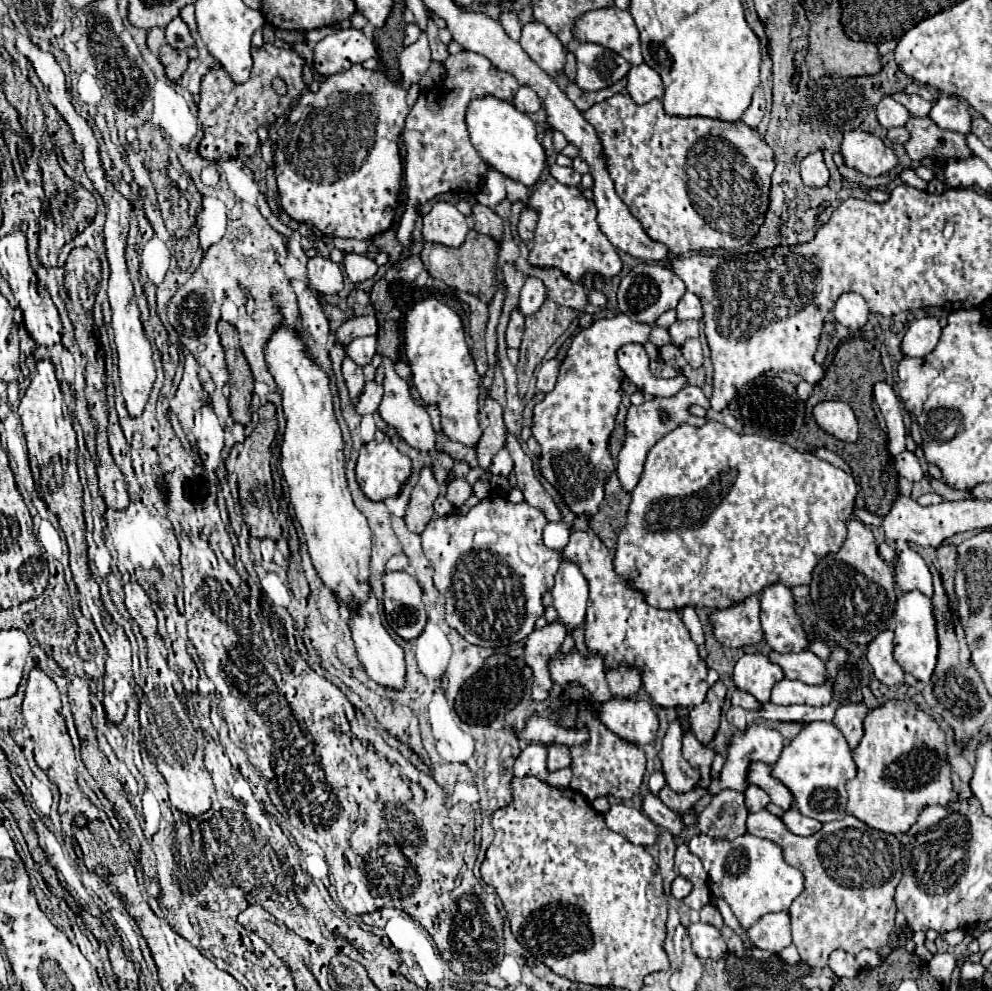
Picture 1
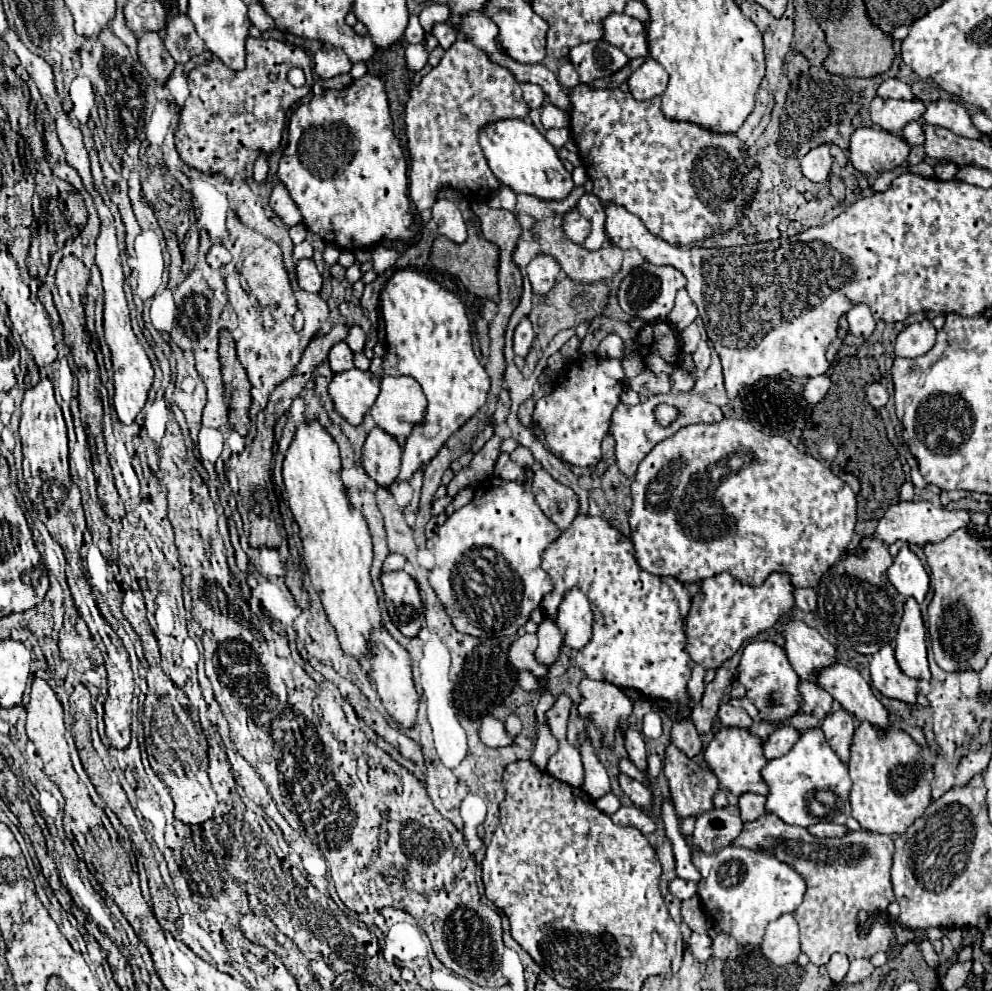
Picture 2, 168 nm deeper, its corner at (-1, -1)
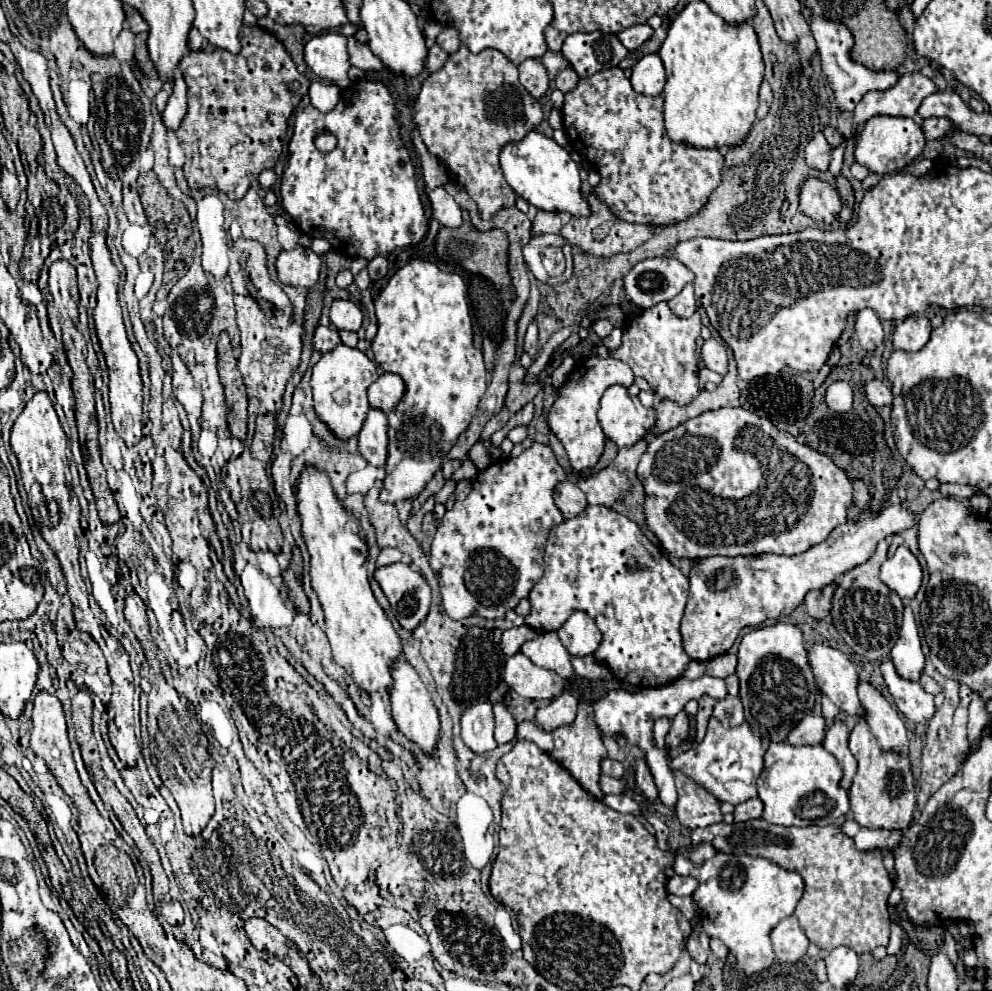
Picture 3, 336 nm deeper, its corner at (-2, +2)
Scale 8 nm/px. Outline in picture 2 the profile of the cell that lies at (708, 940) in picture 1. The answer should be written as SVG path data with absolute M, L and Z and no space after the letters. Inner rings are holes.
M692 933L690 941L688 941L688 947L690 947L690 951L694 953L694 957L696 957L698 961L702 961L702 963L706 963L706 961L712 957L712 939L710 939L706 933L704 933L704 935Z

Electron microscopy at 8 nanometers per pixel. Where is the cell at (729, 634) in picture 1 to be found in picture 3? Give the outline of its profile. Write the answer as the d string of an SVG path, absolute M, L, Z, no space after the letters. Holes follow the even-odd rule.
M893 504L875 518L867 516L865 520L849 520L847 524L837 526L825 542L797 556L759 554L735 558L709 556L695 560L689 574L689 602L681 620L683 650L691 660L699 662L707 662L729 652L745 626L759 626L769 618L775 620L791 614L809 590L823 588L847 570L863 564L873 554L879 540L903 532L911 524L913 514L901 504Z

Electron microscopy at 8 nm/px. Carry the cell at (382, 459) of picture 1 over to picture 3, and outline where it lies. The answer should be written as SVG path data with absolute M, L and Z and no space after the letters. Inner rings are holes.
M369 408L359 432L359 454L373 466L383 466L387 460L387 414Z

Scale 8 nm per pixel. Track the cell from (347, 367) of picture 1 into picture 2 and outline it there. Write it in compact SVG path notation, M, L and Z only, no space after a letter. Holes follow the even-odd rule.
M344 341L332 347L328 361L334 373L344 373L344 371L354 369L354 353L350 353L350 347Z

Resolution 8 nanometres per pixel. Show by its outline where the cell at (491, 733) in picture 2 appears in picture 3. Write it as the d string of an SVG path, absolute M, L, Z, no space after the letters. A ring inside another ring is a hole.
M477 702L461 714L461 738L477 754L485 754L497 748L493 738L493 710L489 702Z

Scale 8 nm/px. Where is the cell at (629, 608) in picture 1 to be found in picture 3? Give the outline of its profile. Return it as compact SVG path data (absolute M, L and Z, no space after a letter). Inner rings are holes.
M587 506L581 514L561 522L549 532L543 568L543 578L529 594L531 612L525 616L527 626L537 632L557 631L573 612L585 611L595 619L603 634L595 656L613 672L615 678L629 682L631 686L653 688L665 686L683 676L691 658L681 646L679 624L687 604L689 580L635 522L607 506Z

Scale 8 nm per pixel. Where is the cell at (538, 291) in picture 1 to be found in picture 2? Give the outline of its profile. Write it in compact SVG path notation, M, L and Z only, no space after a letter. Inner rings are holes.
M536 255L528 267L528 277L534 295L546 295L554 287L554 277L560 271L560 265L550 255Z

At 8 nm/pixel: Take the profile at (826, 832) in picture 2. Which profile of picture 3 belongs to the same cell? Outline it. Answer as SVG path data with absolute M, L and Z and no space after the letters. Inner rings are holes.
M853 818L845 820L841 824L841 830L855 840L861 852L879 850L881 854L887 854L887 852L893 852L901 844L901 838L903 838L901 830L885 830L885 828L871 830L871 828L859 826Z

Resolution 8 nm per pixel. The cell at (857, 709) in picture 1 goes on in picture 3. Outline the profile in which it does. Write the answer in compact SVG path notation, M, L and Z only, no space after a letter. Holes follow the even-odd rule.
M835 720L833 726L827 728L827 736L825 736L825 742L823 742L825 750L831 752L837 758L839 766L843 768L843 778L841 778L839 786L845 788L845 790L849 790L851 780L857 772L857 762L855 762L849 746L847 746L847 736L849 736L849 732L847 732L845 724L841 720Z

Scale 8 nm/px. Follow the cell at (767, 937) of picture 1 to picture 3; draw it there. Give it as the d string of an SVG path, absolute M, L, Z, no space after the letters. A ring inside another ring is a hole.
M789 916L781 920L773 928L771 940L773 940L777 960L781 962L799 962L807 954L809 940L797 922L797 916Z

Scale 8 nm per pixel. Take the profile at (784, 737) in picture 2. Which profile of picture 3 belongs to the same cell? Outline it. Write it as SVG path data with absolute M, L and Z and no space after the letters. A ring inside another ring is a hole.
M807 714L807 718L803 718L803 722L795 726L795 730L791 730L791 734L787 736L787 742L795 746L817 746L825 738L825 728L827 726L823 716Z

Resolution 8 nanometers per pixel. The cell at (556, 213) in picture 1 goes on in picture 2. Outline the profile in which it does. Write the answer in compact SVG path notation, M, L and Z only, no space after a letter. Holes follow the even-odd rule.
M572 207L562 215L562 233L576 245L582 245L590 235L590 221L580 215L578 207Z

